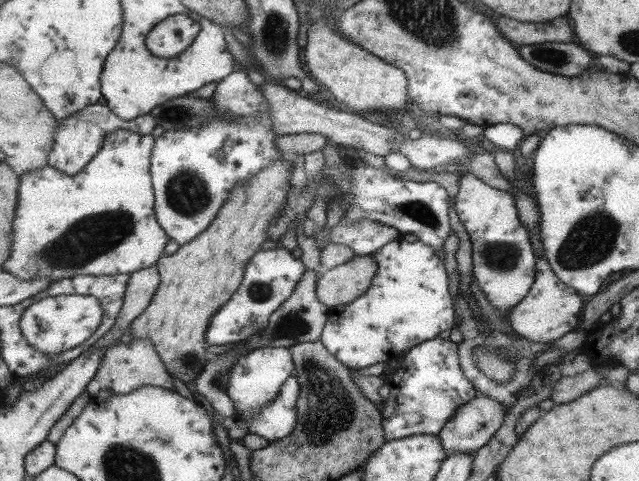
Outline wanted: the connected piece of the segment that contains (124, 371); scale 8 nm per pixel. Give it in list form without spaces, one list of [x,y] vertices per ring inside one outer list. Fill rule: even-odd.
[[[135,337],[131,343],[118,343],[105,351],[94,378],[86,387],[87,393],[93,399],[107,399],[117,393],[131,393],[144,385],[174,389],[174,379],[166,372],[164,363],[159,360],[155,347],[149,339]]]

